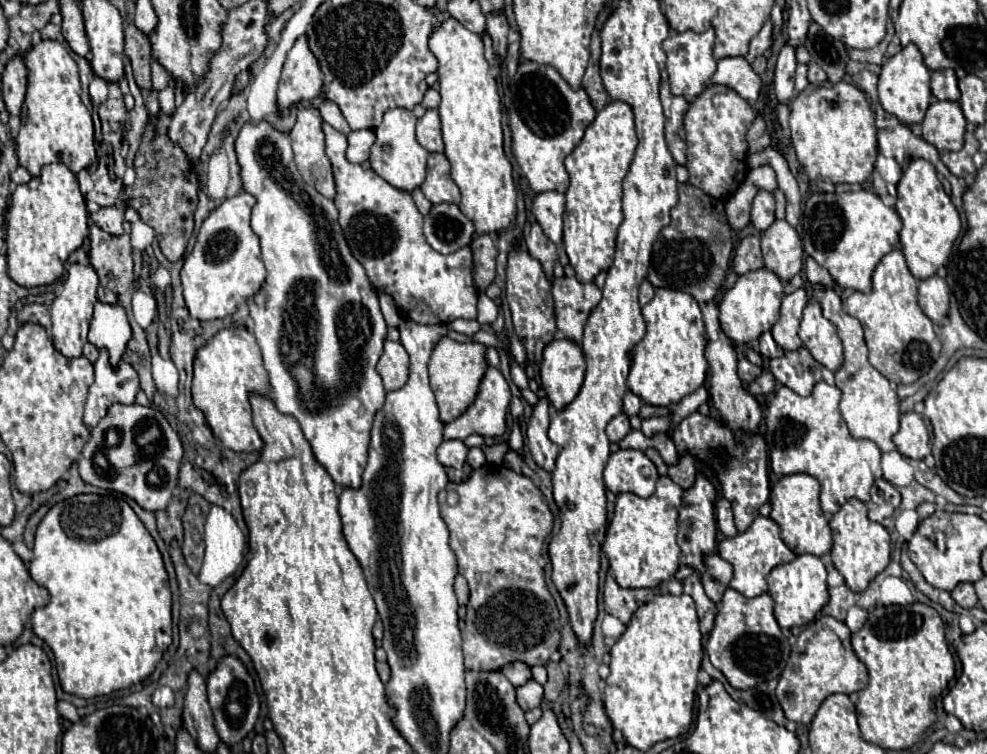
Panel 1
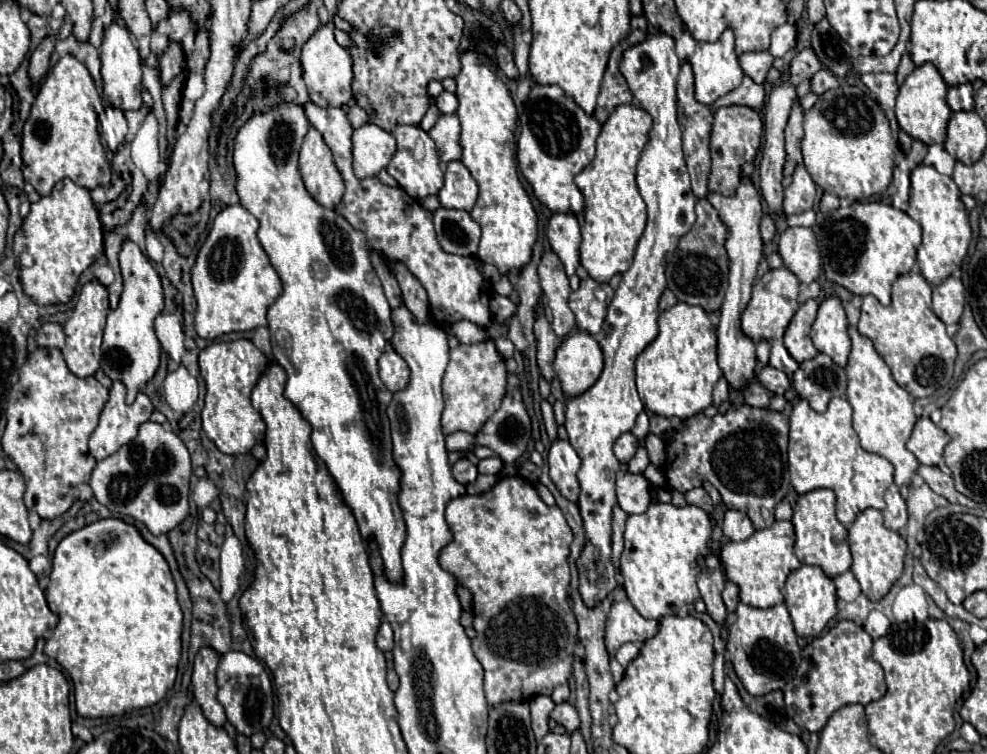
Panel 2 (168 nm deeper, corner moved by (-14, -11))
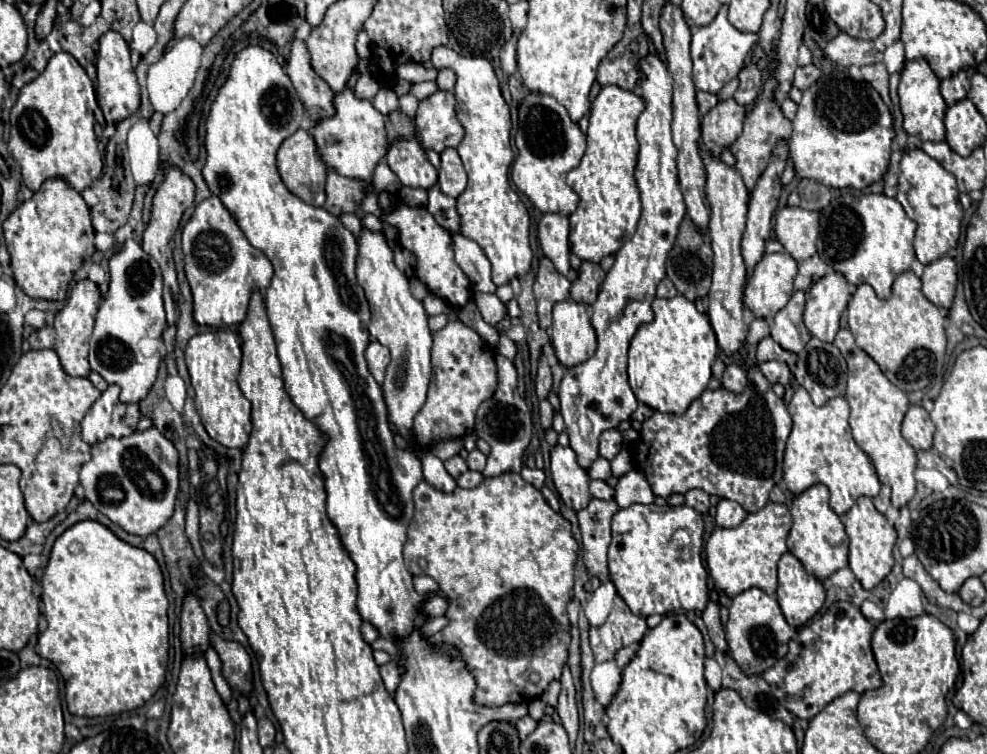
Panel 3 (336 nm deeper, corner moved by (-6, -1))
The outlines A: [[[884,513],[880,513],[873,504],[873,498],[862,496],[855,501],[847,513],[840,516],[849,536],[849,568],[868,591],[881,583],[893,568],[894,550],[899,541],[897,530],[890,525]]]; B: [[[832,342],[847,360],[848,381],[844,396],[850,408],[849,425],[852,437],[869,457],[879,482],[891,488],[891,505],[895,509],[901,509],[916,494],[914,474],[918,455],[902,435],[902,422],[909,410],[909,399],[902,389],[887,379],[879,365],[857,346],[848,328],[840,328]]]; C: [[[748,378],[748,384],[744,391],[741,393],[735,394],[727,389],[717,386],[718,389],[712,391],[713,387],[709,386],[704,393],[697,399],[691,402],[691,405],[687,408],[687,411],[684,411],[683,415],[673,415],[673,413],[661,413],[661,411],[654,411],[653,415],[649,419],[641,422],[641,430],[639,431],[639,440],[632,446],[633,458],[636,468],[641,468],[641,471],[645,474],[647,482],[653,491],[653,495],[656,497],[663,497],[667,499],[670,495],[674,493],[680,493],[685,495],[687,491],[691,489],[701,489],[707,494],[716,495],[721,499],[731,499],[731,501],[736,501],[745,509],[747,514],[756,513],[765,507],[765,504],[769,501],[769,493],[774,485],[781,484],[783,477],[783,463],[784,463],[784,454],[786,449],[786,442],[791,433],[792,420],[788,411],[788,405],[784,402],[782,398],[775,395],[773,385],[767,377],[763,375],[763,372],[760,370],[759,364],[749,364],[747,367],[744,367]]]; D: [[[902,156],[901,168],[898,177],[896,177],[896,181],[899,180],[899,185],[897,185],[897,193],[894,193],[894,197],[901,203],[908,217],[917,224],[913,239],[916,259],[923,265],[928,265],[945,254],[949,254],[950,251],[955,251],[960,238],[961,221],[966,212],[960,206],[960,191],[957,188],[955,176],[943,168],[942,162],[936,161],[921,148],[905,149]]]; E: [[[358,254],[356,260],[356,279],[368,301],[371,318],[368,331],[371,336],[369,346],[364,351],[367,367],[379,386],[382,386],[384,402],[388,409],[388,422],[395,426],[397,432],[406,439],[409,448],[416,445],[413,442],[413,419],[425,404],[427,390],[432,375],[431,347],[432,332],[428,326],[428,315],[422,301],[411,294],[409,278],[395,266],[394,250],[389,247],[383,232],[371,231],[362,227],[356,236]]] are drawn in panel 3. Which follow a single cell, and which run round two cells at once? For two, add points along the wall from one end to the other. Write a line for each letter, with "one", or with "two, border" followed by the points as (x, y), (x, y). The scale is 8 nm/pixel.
A: one
B: one
C: one
D: one
E: two, border (371, 339), (373, 338), (380, 342), (390, 354), (390, 359), (385, 367), (382, 385)

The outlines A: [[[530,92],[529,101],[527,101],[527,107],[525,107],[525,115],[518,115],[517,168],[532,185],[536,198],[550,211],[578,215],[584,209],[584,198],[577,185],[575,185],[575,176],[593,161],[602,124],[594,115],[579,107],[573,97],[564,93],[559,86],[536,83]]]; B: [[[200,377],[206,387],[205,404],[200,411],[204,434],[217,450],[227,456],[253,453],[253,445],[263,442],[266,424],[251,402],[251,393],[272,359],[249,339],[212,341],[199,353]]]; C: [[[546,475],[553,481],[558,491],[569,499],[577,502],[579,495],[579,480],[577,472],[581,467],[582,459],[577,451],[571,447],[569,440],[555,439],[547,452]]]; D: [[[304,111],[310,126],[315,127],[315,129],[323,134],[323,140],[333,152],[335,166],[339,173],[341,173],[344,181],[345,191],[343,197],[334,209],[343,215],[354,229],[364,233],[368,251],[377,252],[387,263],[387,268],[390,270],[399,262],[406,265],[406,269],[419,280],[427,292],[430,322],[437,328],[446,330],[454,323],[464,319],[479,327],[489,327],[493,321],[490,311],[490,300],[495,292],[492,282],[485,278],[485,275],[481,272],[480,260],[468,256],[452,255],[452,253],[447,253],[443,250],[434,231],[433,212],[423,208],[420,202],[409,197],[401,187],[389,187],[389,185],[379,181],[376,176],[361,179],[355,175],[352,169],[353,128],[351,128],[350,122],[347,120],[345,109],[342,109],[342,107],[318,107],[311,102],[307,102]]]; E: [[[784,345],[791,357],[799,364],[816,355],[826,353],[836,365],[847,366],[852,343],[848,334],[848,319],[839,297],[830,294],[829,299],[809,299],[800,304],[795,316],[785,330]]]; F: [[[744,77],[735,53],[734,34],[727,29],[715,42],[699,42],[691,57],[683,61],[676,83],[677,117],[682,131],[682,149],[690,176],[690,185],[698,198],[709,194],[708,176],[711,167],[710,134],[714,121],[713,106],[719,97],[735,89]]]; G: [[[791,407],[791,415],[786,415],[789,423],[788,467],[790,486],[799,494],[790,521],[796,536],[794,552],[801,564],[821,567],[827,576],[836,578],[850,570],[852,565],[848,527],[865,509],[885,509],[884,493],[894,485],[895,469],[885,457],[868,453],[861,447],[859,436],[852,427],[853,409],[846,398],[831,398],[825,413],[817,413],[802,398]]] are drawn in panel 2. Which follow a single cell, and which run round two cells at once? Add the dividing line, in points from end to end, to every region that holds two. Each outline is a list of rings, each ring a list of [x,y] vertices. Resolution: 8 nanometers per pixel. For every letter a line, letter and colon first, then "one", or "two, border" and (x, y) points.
A: one
B: one
C: one
D: one
E: two, border (820, 301), (809, 331), (812, 344), (819, 353)
F: two, border (687, 60), (693, 75), (694, 98), (711, 108)
G: two, border (799, 495), (812, 488), (829, 488), (835, 495), (836, 518), (847, 528)

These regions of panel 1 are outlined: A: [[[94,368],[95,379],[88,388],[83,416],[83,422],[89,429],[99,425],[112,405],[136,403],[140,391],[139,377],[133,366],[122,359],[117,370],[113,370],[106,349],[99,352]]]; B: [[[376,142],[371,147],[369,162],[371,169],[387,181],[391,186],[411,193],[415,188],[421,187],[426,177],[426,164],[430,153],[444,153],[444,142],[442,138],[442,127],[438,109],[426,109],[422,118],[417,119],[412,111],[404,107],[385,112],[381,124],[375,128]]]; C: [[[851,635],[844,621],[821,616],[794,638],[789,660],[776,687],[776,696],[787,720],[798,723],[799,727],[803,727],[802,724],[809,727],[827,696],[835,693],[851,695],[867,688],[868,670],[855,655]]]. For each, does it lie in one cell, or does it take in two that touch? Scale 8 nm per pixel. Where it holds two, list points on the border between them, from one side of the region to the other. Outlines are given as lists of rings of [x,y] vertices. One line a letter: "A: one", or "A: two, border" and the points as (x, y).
A: one
B: two, border (418, 119), (415, 122), (416, 140), (429, 153)
C: one

